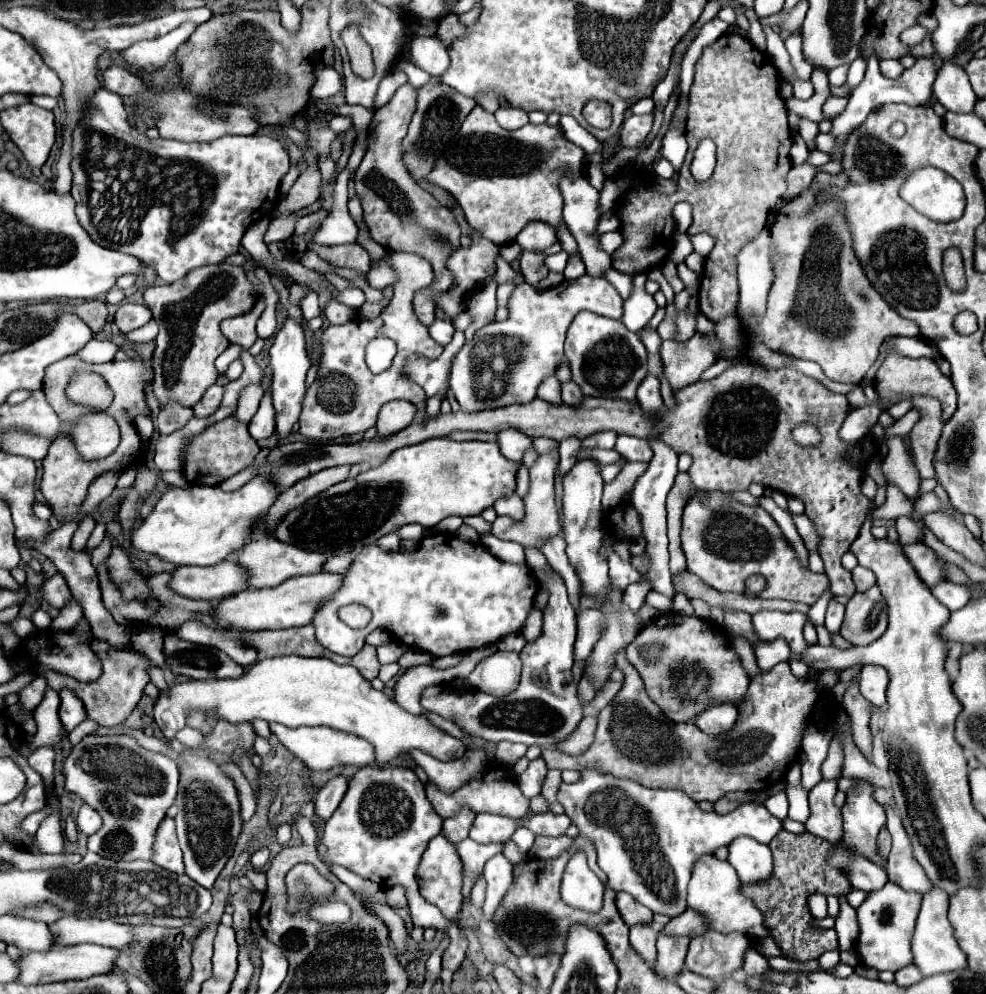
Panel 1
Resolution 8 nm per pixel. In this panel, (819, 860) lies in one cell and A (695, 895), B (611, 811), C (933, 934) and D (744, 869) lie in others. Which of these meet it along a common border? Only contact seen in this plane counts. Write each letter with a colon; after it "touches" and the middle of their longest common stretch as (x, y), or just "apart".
A: touches (756, 907)
B: touches (773, 837)
C: apart
D: touches (771, 869)

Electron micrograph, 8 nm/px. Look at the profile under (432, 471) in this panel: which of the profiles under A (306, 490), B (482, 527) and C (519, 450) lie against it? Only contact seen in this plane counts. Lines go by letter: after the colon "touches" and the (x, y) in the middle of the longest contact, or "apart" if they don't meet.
A: touches (306, 500)
B: touches (472, 515)
C: touches (506, 456)

